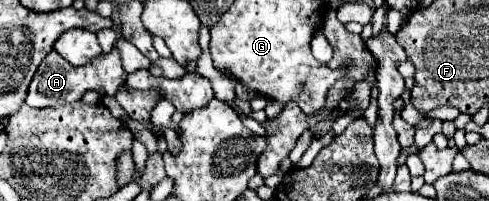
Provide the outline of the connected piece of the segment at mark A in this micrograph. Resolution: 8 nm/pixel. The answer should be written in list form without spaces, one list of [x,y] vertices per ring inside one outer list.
[[[112,48],[110,54],[106,56],[96,56],[90,64],[86,66],[70,66],[58,52],[50,52],[42,64],[38,66],[30,88],[28,88],[28,96],[26,96],[26,104],[34,106],[34,108],[46,108],[46,106],[58,106],[58,104],[68,104],[68,102],[76,102],[84,96],[86,90],[100,90],[102,94],[114,96],[118,86],[122,86],[126,82],[126,72],[122,68],[120,62],[120,54],[118,48]]]

